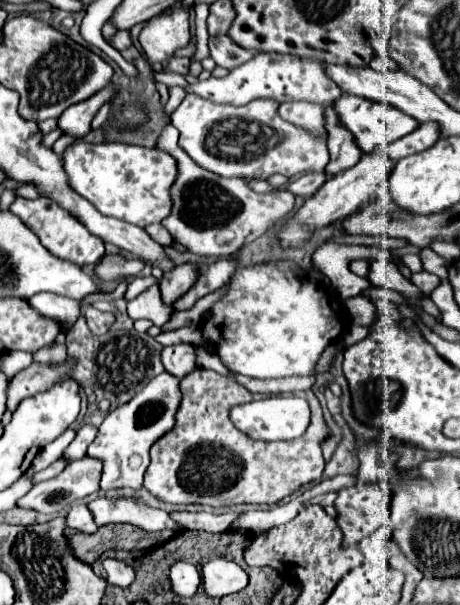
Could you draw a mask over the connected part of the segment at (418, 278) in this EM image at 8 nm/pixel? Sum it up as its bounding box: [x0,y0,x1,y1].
[410,270,440,294]

